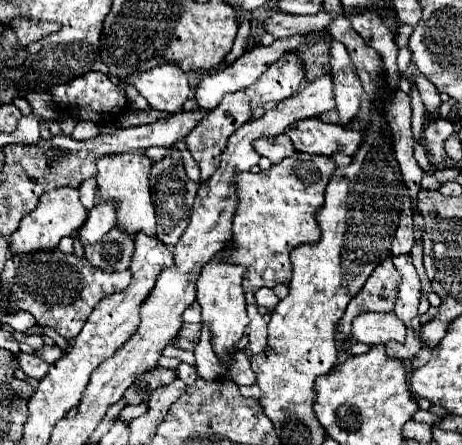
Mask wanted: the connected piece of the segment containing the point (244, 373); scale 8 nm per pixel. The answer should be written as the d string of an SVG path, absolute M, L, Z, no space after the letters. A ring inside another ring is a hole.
M241 350L235 354L235 362L229 368L229 374L231 374L233 382L237 382L239 386L253 386L255 384L255 374L253 374L253 370L249 366L247 356Z

